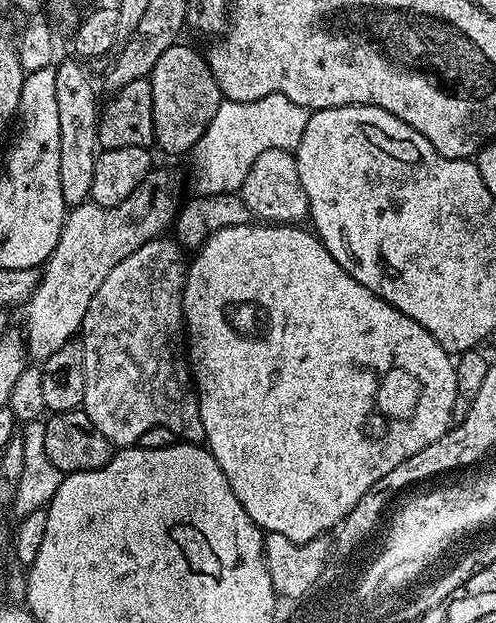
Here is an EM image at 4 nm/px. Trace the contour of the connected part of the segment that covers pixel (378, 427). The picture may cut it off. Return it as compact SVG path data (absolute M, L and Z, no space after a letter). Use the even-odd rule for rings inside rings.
M247 224L215 231L195 251L196 259L187 263L184 280L186 361L196 399L200 402L206 448L214 456L218 468L222 468L234 496L238 496L238 504L246 508L246 516L269 534L286 536L286 540L295 542L309 542L339 526L354 504L358 504L386 472L398 468L402 460L410 460L414 452L422 452L422 448L434 444L434 440L450 429L456 399L456 363L453 355L444 350L422 324L410 320L410 316L398 312L398 308L370 292L370 288L358 284L358 280L330 256L311 229L300 230L304 228L296 224L256 225L260 226Z

